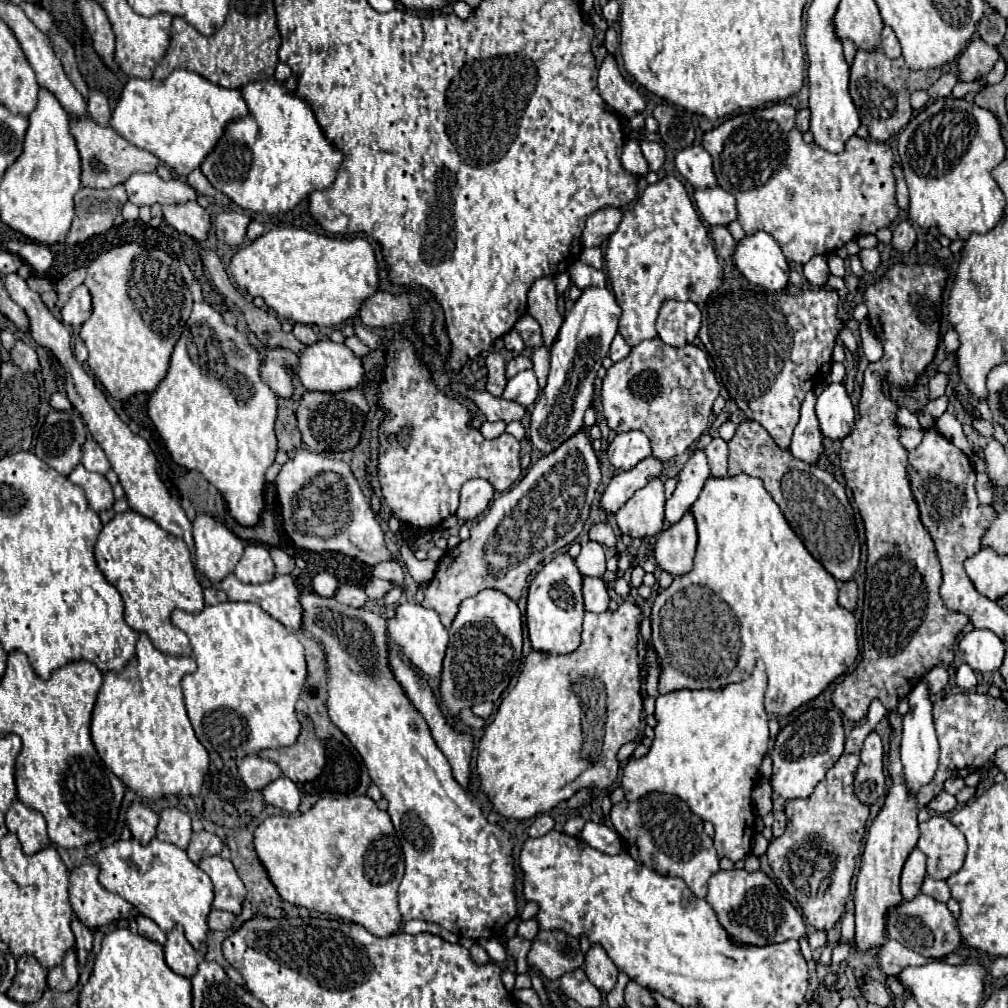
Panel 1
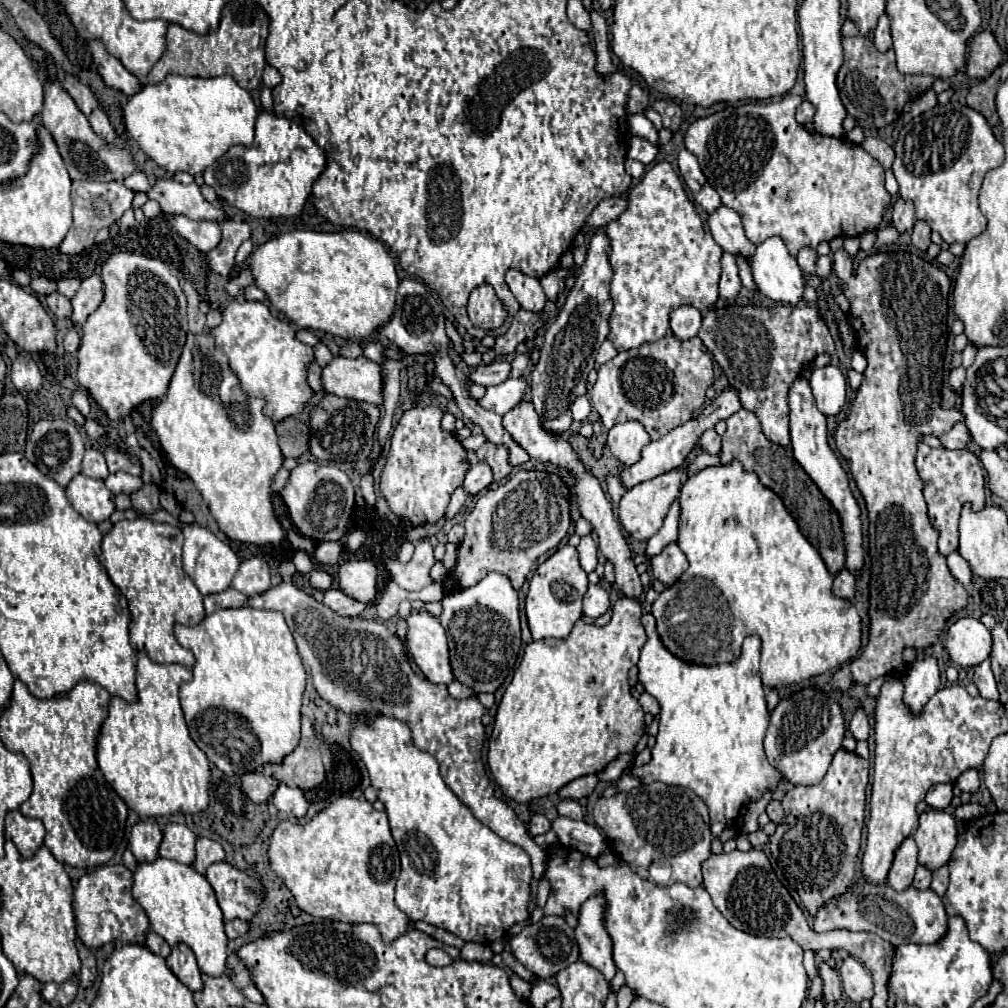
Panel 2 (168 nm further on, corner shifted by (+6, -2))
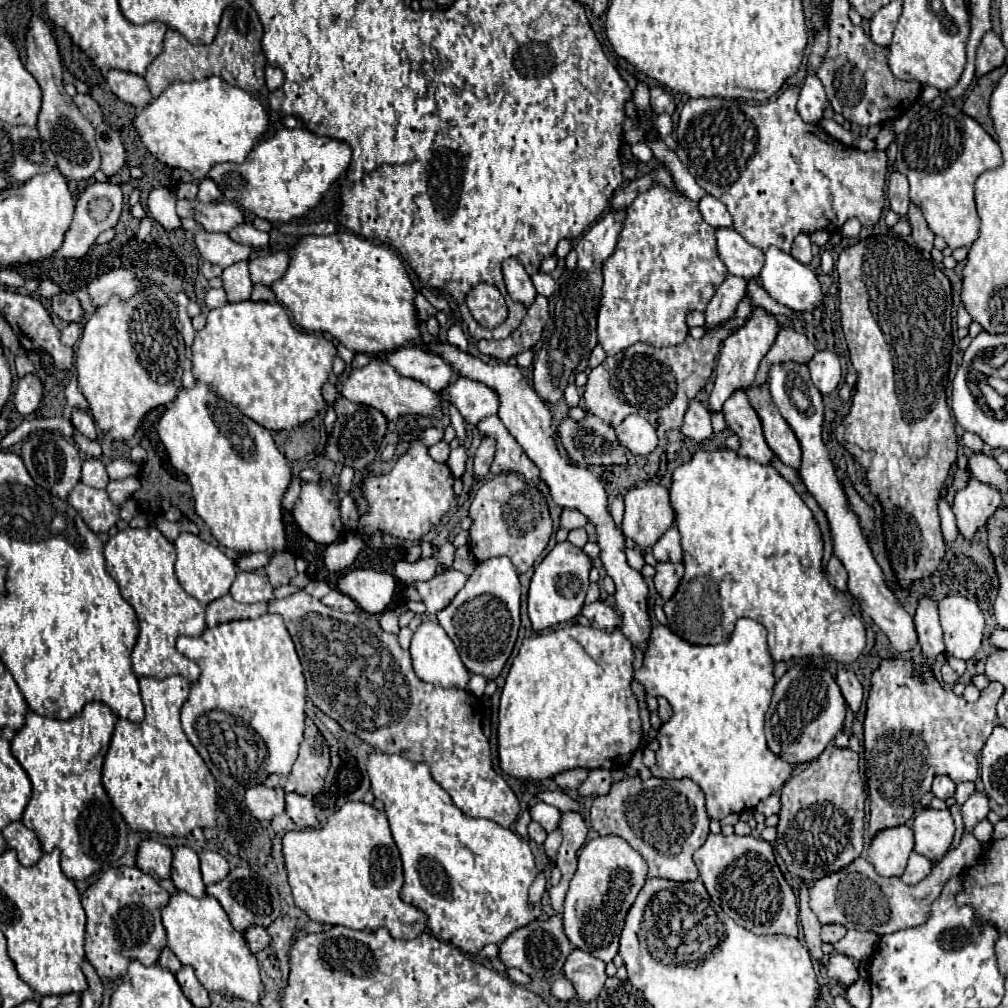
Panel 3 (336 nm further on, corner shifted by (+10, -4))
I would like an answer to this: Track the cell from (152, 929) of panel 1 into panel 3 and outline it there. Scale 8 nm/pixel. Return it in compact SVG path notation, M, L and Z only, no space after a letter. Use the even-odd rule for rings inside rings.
M168 947L162 951L162 955L160 955L160 959L158 959L158 965L164 967L164 969L170 969L172 973L180 971L180 967L182 967L182 963L178 961L178 957L176 957Z

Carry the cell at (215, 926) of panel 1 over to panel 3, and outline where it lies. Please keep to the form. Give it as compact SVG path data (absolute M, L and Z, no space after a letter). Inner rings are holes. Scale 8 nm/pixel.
M250 927L244 931L244 937L246 937L246 941L254 953L270 947L270 935L264 927Z

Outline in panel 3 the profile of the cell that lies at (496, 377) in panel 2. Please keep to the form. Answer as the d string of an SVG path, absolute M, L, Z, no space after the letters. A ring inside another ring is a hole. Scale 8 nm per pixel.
M416 347L398 349L398 351L390 351L390 353L386 351L378 359L392 365L402 377L420 381L436 393L440 393L448 383L452 383L460 377L442 357L426 353Z

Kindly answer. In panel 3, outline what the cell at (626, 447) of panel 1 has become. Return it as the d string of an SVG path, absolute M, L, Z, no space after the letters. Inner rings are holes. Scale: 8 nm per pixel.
M630 415L626 417L618 427L616 427L616 435L620 439L620 443L636 453L636 455L648 455L650 451L656 449L658 445L658 437L656 437L656 429L638 415Z

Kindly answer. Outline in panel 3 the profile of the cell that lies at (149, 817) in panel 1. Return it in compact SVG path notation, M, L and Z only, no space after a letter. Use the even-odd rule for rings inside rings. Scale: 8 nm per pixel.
M148 837L146 841L142 841L138 849L136 865L138 869L142 869L152 877L170 879L170 857L172 857L172 849L162 845L158 839Z

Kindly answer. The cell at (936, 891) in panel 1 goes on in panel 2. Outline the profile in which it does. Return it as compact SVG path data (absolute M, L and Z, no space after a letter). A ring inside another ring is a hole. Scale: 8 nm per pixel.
M918 865L918 869L916 869L916 877L914 877L914 887L920 889L920 891L924 891L924 889L930 887L930 881L932 881L932 871L928 871L926 867Z

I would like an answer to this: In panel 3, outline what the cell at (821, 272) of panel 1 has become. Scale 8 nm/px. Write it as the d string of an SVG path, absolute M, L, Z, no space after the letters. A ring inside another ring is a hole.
M800 233L800 235L794 239L792 257L798 259L800 263L804 263L804 265L808 265L808 263L812 261L812 241L810 241L810 235Z

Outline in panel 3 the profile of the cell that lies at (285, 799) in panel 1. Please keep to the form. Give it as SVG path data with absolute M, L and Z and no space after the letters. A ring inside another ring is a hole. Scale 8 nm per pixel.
M298 793L286 795L286 815L298 825L298 827L318 827L318 815L314 811L314 799L302 797Z

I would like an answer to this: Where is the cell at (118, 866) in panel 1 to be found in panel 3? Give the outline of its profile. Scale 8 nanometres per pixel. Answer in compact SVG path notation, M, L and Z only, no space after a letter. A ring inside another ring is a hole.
M184 891L172 893L170 903L162 909L162 923L168 933L168 947L182 965L194 967L198 981L208 993L220 993L226 999L244 999L260 1007L264 983L260 979L256 955L246 945L242 933L230 925L226 911L214 897L206 895L204 899L194 899Z

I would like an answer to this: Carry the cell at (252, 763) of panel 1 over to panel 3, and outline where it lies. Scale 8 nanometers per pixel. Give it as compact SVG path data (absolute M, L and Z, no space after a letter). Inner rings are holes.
M256 785L256 787L248 789L244 801L246 801L250 813L258 821L270 821L274 815L280 815L286 809L284 789L270 789L266 785Z

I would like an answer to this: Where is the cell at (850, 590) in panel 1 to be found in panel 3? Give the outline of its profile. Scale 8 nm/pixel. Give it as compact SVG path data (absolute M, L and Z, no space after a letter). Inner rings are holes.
M830 557L828 565L826 565L826 579L830 581L832 587L836 587L838 591L846 591L846 581L848 581L848 575L846 575L846 569L844 565L838 561L838 557Z

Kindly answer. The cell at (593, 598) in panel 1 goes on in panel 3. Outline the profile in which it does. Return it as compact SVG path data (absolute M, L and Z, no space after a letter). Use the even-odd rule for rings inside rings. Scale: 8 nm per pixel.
M594 601L594 603L586 605L582 609L582 613L588 617L592 627L596 627L596 629L612 633L614 629L620 627L620 615L610 605L606 605L602 601Z

